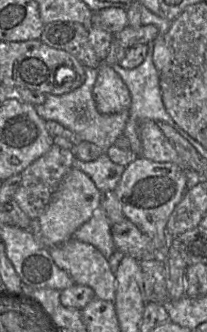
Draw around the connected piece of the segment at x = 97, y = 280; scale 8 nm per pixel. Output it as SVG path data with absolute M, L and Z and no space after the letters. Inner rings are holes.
M76 239L50 246L55 264L68 273L74 284L92 288L95 297L114 302L116 279L107 259L94 246Z

